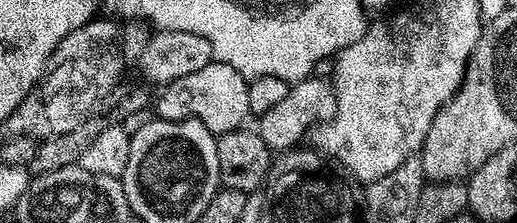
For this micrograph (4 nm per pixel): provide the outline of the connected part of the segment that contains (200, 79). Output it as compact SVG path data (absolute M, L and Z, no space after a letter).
M210 61L207 67L191 75L183 75L183 79L175 79L160 90L161 98L156 98L156 116L162 121L194 120L203 123L214 135L230 133L232 129L242 128L246 124L245 117L250 116L247 103L249 81L235 67L222 61Z

